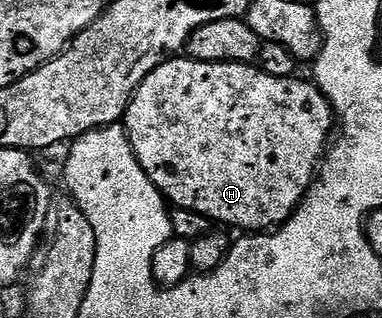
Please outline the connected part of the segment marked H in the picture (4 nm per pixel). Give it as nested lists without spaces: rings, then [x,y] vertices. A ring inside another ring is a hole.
[[[173,57],[161,67],[152,70],[142,81],[142,85],[138,85],[138,89],[132,94],[126,112],[126,130],[138,165],[142,165],[146,177],[154,181],[161,195],[173,208],[181,207],[190,209],[194,213],[202,213],[213,224],[223,225],[228,229],[241,227],[241,232],[244,233],[268,233],[285,223],[296,212],[297,205],[303,201],[304,194],[308,191],[322,162],[322,156],[329,146],[330,136],[334,131],[334,112],[328,104],[327,97],[315,82],[303,83],[300,77],[279,79],[267,75],[265,71],[260,70],[259,66],[251,63],[203,63],[187,57]]]

